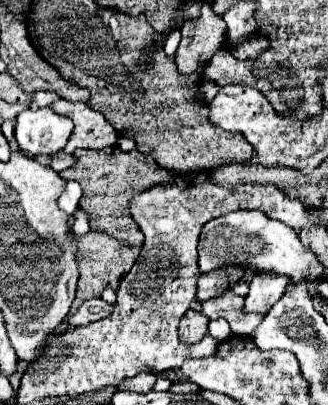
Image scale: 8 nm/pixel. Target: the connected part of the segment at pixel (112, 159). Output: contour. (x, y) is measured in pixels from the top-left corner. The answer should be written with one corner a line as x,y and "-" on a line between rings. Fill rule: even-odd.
117,146
105,147
102,151
82,149
82,151
76,151
74,157
76,157
76,165
62,171
60,175
66,181
78,181
82,185
84,195
82,195
80,207
84,207
88,211
90,227
104,231
104,233
116,237
118,241
140,247
144,243
144,235
128,211
130,199
132,199
132,195
146,191
150,187
172,185
176,173
160,167
154,161
154,157
150,157
150,155
142,155
136,149
124,152

